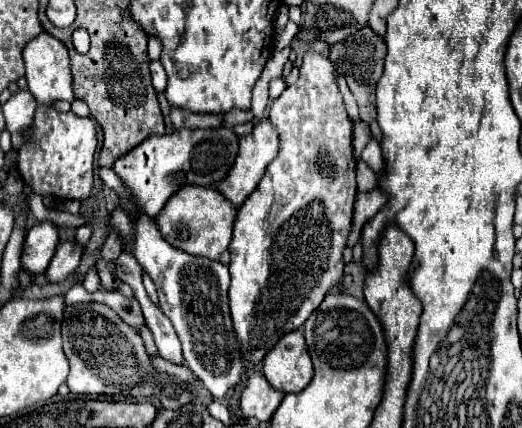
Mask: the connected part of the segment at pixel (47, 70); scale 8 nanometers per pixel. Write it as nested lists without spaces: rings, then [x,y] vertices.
[[[41,32],[25,46],[23,60],[25,60],[25,68],[27,68],[29,90],[39,104],[53,104],[55,100],[67,100],[67,102],[75,100],[73,90],[71,90],[69,56],[67,56],[67,48],[65,48],[65,44],[61,44],[61,40],[49,36],[47,32]]]

